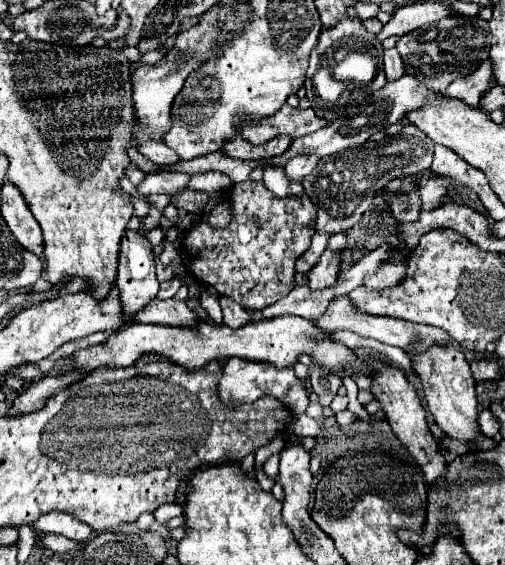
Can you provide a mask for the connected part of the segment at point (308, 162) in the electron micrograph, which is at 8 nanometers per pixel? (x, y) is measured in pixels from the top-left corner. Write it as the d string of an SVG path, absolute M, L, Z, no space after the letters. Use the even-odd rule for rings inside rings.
M303 154L303 156L295 156L295 158L289 158L287 160L287 166L285 166L285 172L291 180L303 180L307 174L311 174L311 170L315 170L319 158L313 156L313 154Z

